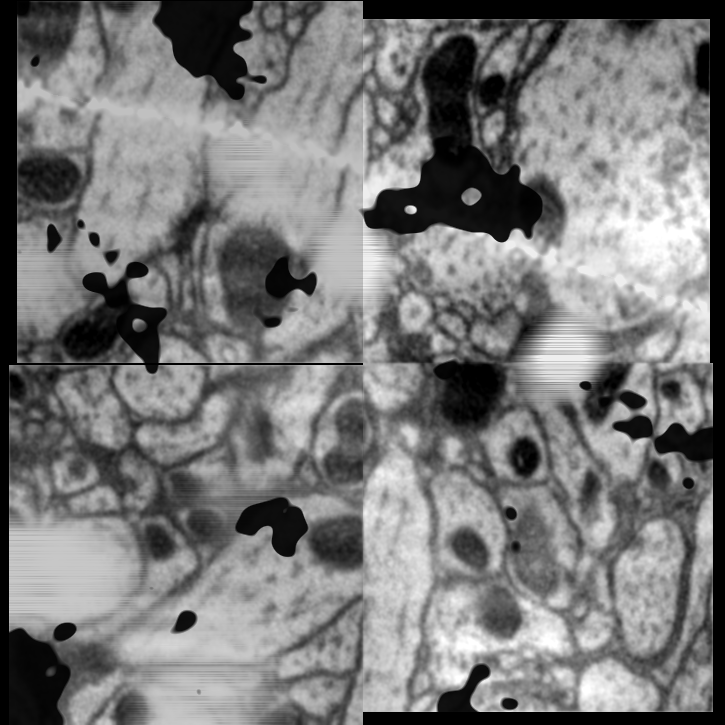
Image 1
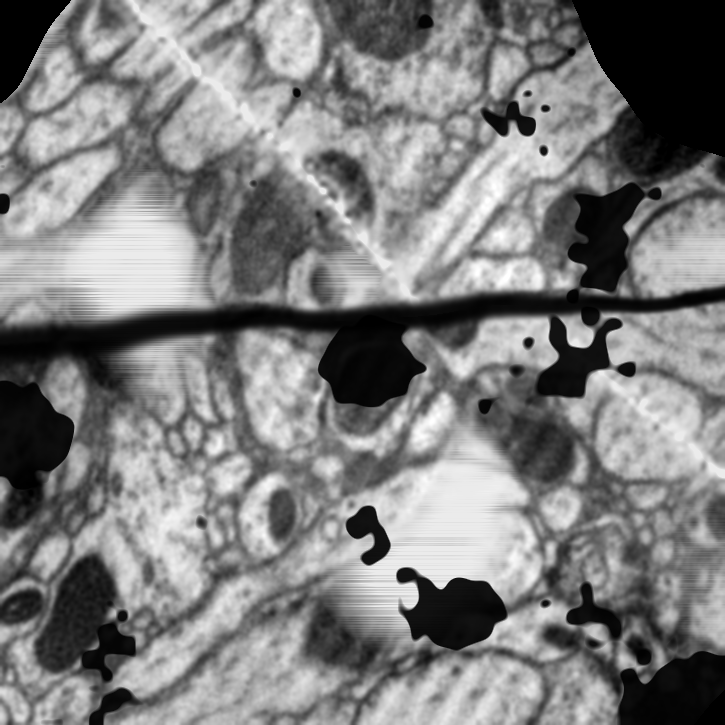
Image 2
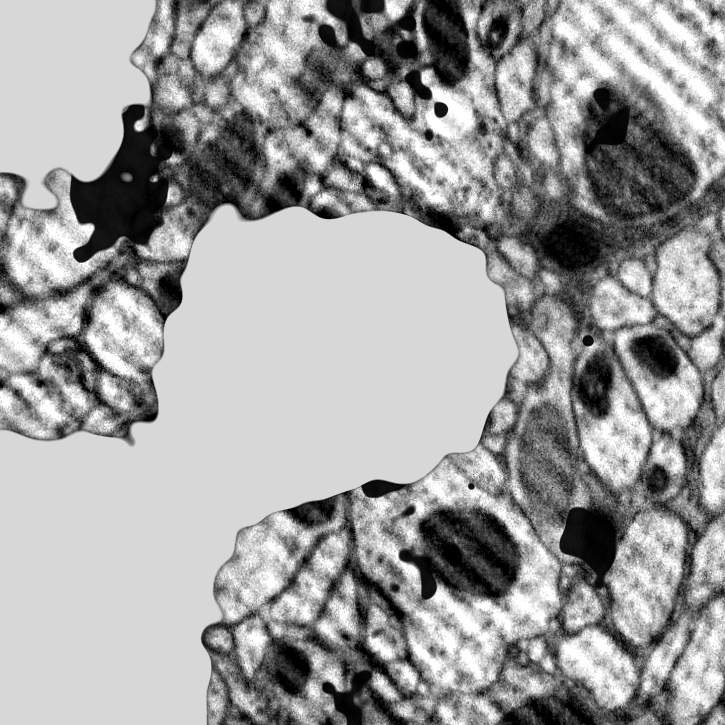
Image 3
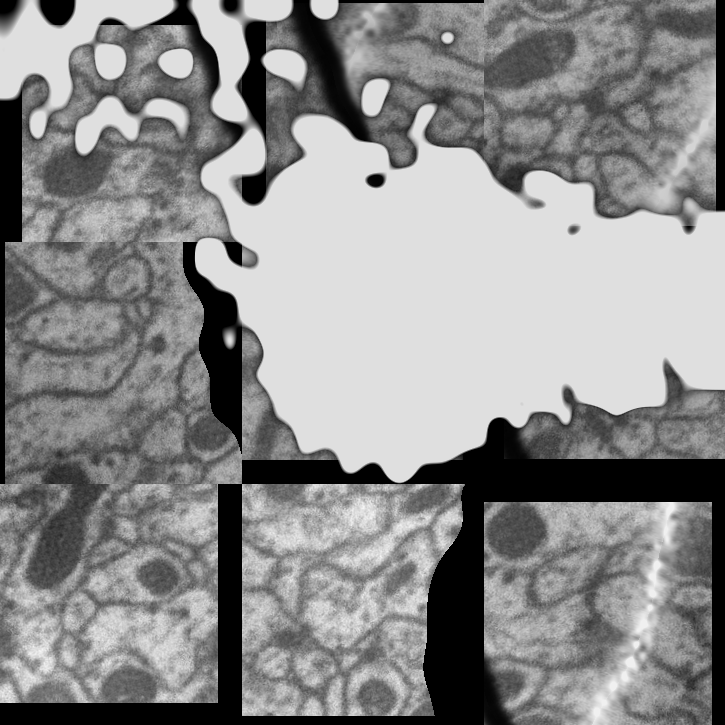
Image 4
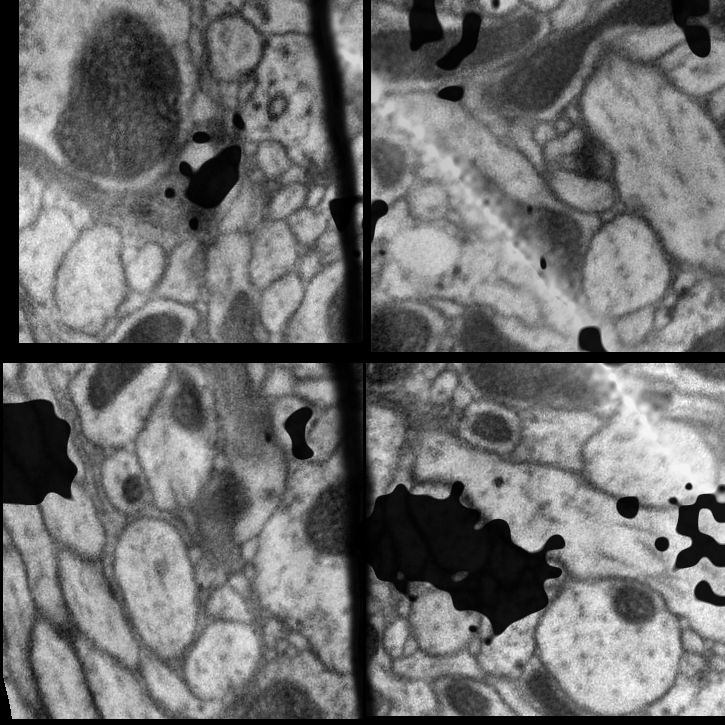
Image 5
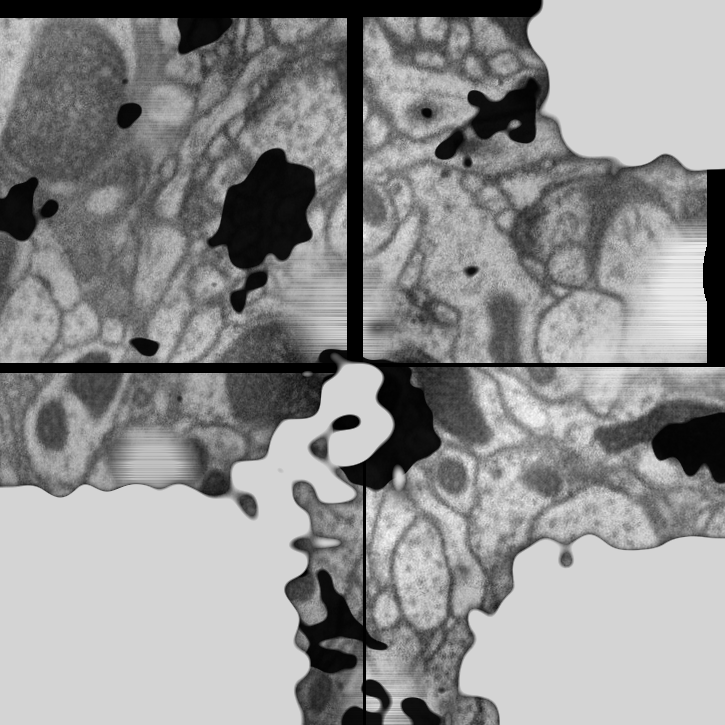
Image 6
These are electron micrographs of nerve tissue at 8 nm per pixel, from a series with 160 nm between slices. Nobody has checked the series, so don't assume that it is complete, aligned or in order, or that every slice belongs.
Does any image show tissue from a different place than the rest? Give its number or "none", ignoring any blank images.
4

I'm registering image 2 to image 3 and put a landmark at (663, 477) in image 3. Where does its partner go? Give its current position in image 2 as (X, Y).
(163, 176)

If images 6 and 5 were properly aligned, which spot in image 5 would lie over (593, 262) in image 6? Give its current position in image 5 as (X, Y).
(628, 185)

